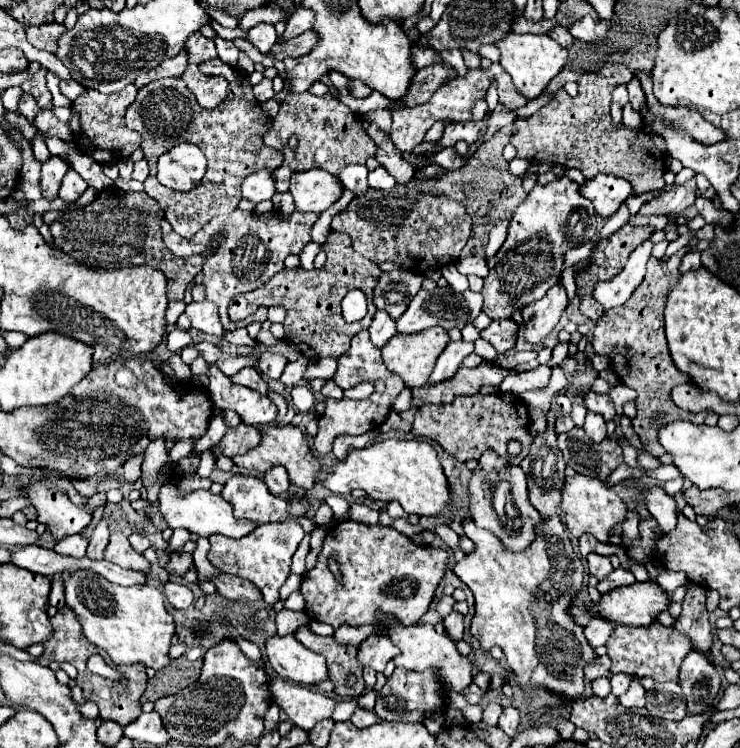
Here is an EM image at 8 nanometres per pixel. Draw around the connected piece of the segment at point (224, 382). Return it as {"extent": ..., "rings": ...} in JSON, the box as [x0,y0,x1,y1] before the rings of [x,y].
{"extent":[208,365,276,425],"rings":[[[210,365],[208,393],[213,404],[222,409],[234,409],[246,425],[266,425],[276,419],[276,405],[248,387],[232,385],[229,377]]]}

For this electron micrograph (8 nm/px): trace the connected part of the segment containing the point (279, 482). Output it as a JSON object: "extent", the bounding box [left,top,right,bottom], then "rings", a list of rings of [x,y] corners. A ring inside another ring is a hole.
{"extent":[264,467,290,495],"rings":[[[272,467],[264,473],[264,481],[270,489],[272,495],[286,495],[288,489],[290,489],[290,479],[288,479],[288,473],[284,467]]]}

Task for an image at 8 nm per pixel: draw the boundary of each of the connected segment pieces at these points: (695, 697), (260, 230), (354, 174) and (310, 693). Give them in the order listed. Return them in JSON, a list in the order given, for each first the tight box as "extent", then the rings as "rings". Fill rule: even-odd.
[{"extent":[680,651,720,713],"rings":[[[690,651],[680,667],[680,685],[688,701],[688,713],[700,713],[716,703],[720,675],[700,651]]]},{"extent":[164,211,318,331],"rings":[[[294,211],[292,215],[284,215],[280,213],[280,217],[258,217],[258,215],[244,215],[238,221],[210,221],[208,225],[204,225],[194,237],[186,239],[180,237],[178,233],[168,233],[164,235],[164,245],[174,253],[174,255],[184,255],[184,257],[192,257],[192,255],[206,255],[206,263],[204,263],[204,285],[206,285],[206,299],[216,303],[220,309],[220,321],[224,325],[224,329],[234,331],[240,327],[246,327],[248,323],[264,323],[268,317],[266,311],[256,311],[252,315],[252,319],[244,319],[240,323],[234,323],[228,319],[228,303],[234,295],[252,291],[262,287],[272,275],[276,275],[282,267],[284,267],[284,259],[290,253],[300,253],[302,247],[310,241],[310,227],[314,225],[314,221],[318,219],[316,213],[300,213]],[[212,237],[220,237],[220,245],[216,249],[212,249]]]},{"extent":[340,165,370,197],"rings":[[[348,165],[348,167],[344,167],[340,171],[340,181],[342,181],[344,189],[352,191],[356,197],[360,197],[360,193],[366,193],[370,189],[366,165]]]},{"extent":[270,679,336,731],"rings":[[[284,679],[270,681],[270,693],[296,727],[310,731],[316,723],[330,719],[336,707],[336,699],[318,693],[306,685],[294,685]]]}]

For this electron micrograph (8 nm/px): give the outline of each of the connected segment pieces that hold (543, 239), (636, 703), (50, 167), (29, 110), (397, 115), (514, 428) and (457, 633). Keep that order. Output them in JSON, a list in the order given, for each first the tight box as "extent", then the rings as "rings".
[{"extent":[482,177,598,319],"rings":[[[558,177],[548,185],[536,185],[524,205],[514,211],[508,237],[492,259],[494,269],[490,269],[482,287],[482,311],[490,319],[510,319],[512,309],[522,309],[540,299],[560,281],[564,253],[596,239],[596,219],[598,215],[592,209],[592,201],[580,193],[580,185],[572,179]]]},{"extent":[620,679,646,709],"rings":[[[638,679],[632,681],[630,689],[620,697],[620,703],[628,709],[638,709],[638,707],[644,707],[646,705],[646,689],[642,687],[642,683]]]},{"extent":[40,155,68,199],"rings":[[[50,155],[50,159],[46,159],[42,163],[40,185],[42,185],[46,199],[54,199],[58,195],[58,187],[60,187],[60,181],[66,171],[68,171],[68,163],[64,159],[60,159],[58,155]]]},{"extent":[18,95,38,125],"rings":[[[22,95],[20,101],[18,101],[18,113],[22,113],[30,125],[34,125],[34,117],[38,113],[38,105],[36,105],[36,99],[32,95]]]},{"extent":[392,65,528,151],"rings":[[[490,65],[488,69],[472,69],[466,73],[466,77],[456,77],[450,79],[446,85],[442,85],[428,103],[424,105],[416,105],[412,109],[398,109],[392,113],[392,141],[396,145],[396,149],[400,151],[412,151],[416,145],[422,143],[426,131],[442,119],[452,119],[452,121],[470,121],[470,107],[472,101],[480,99],[486,95],[486,89],[490,87],[490,79],[498,81],[498,93],[500,93],[500,103],[504,103],[508,109],[512,107],[522,107],[528,103],[526,97],[520,97],[520,93],[516,93],[516,87],[512,85],[512,77],[508,77],[508,73],[504,73],[504,69],[500,69],[500,65]]]},{"extent":[412,393,532,465],"rings":[[[476,393],[472,397],[456,397],[456,401],[448,405],[422,405],[416,411],[412,433],[416,437],[428,437],[440,443],[442,449],[454,455],[460,463],[478,459],[480,453],[484,453],[484,449],[492,449],[498,453],[498,457],[504,457],[504,461],[508,461],[510,465],[518,465],[522,459],[508,455],[506,451],[508,441],[518,439],[522,443],[522,453],[526,453],[532,445],[528,405],[524,403],[524,399],[512,393],[502,393],[502,395]]]},{"extent":[444,611,464,641],"rings":[[[452,611],[450,615],[444,617],[444,627],[446,627],[446,633],[450,635],[450,639],[458,641],[462,639],[462,631],[464,631],[464,617],[456,611]]]}]

